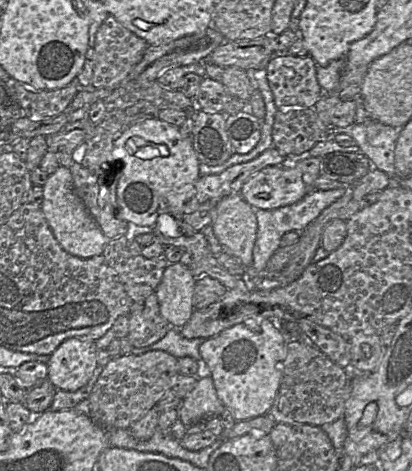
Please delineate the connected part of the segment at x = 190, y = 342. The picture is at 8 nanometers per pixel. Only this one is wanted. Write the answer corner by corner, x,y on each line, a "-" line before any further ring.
172,328
158,342
147,347
133,348
131,354
142,355
149,351
165,351
175,358
192,357
200,360
200,345
205,341
204,338
187,339
182,336
178,328

